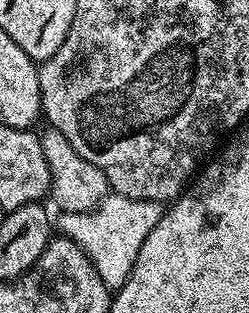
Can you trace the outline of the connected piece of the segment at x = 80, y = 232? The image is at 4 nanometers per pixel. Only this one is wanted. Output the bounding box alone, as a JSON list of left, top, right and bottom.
[58,192,165,291]

